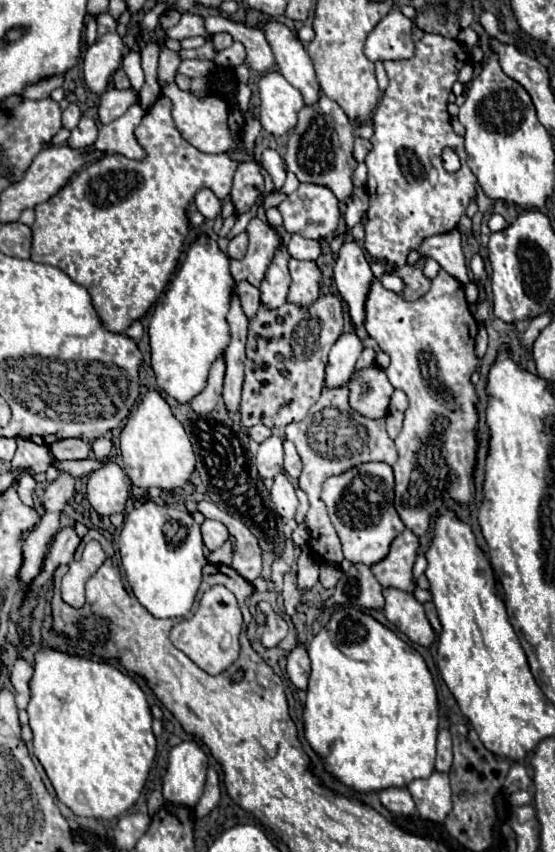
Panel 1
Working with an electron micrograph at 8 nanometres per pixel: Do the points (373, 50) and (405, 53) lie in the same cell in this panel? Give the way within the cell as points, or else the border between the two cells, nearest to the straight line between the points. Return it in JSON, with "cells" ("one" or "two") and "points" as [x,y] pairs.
{"cells":"one","points":[[396,54]]}

